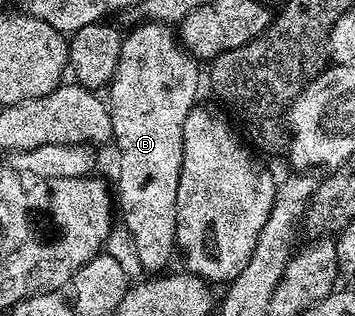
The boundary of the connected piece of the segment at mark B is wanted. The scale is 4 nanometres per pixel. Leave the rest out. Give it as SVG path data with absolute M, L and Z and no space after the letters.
M145 22L135 25L125 35L122 54L118 54L118 70L114 70L112 83L106 89L108 113L112 119L111 139L116 140L116 152L120 155L114 194L118 199L119 211L120 208L124 211L123 227L132 238L132 249L136 251L140 267L147 271L149 268L152 274L163 273L172 255L178 252L176 203L178 178L182 174L182 126L186 122L186 114L197 107L196 91L200 84L202 88L201 65L182 47L177 33L169 25Z

